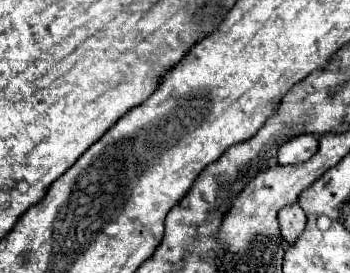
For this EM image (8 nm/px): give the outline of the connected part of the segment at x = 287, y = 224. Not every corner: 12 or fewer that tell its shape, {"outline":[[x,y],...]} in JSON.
{"outline":[[297,203],[279,211],[283,239],[293,243],[305,229]]}

